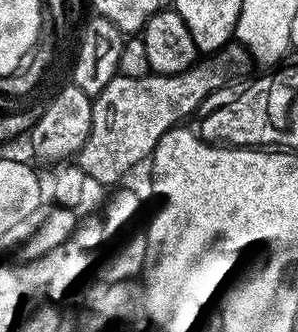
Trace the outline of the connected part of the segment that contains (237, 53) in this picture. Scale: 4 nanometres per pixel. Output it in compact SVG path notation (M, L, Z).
M231 41L218 51L211 51L205 57L199 58L184 73L175 75L149 74L144 77L124 77L115 75L108 85L98 95L93 96L92 121L88 141L78 150L76 166L83 176L86 175L94 183L118 183L141 159L149 160L154 154L156 145L164 133L168 133L174 127L179 126L189 117L193 111L197 112L202 106L204 97L208 93L216 93L216 89L224 89L224 85L245 80L245 75L250 70L255 70L256 64L248 49L244 49L241 43Z

